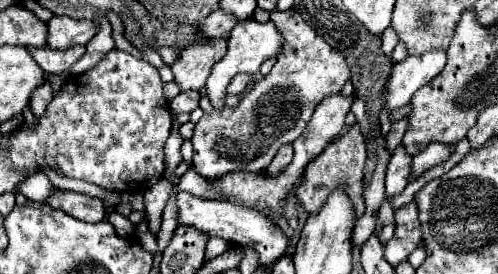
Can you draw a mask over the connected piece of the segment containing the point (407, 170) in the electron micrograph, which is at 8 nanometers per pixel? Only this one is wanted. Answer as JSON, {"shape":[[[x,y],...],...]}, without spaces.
{"shape":[[[399,144],[395,148],[395,152],[391,154],[391,160],[389,160],[389,166],[387,166],[387,196],[395,196],[399,194],[405,186],[407,186],[407,178],[411,174],[411,156],[407,156],[403,144]]]}

